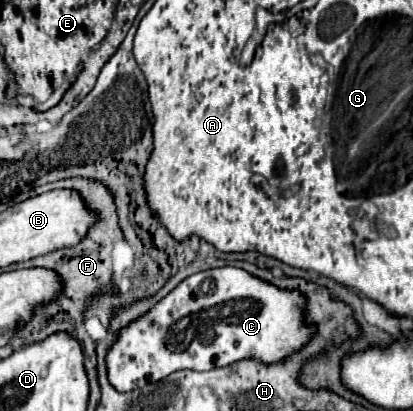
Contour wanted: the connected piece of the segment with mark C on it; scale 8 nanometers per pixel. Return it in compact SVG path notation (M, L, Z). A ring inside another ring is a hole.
M214 268L188 276L144 316L120 328L116 342L106 352L108 380L118 392L130 392L134 388L146 386L146 382L158 382L184 368L212 370L216 366L228 366L244 358L258 358L264 364L274 364L290 356L290 352L302 348L302 344L310 340L310 332L314 332L314 328L302 328L302 320L298 320L298 296L290 296L290 292L250 276L242 268Z

